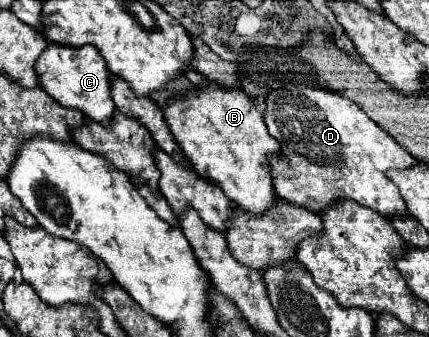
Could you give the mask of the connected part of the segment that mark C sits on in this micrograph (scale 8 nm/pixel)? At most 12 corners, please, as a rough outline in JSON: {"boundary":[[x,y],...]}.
{"boundary":[[50,43],[36,71],[62,107],[110,125],[110,71],[94,45]]}

